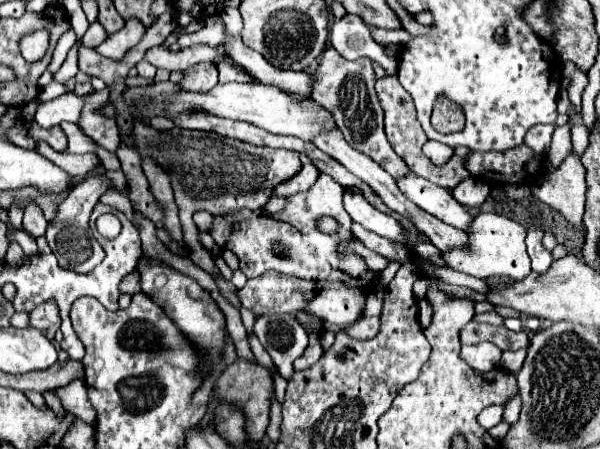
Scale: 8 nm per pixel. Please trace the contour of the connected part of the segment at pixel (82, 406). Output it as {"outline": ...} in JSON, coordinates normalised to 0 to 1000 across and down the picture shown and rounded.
{"outline":[[[123,844],[123,849],[117,849],[113,857],[90,866],[90,875],[100,884],[100,898],[103,898],[103,906],[107,906],[113,920],[120,920],[123,929],[133,929],[137,938],[157,947],[160,915],[153,911],[153,902],[150,902],[150,893],[147,893],[143,857],[140,857],[137,844]]]}

